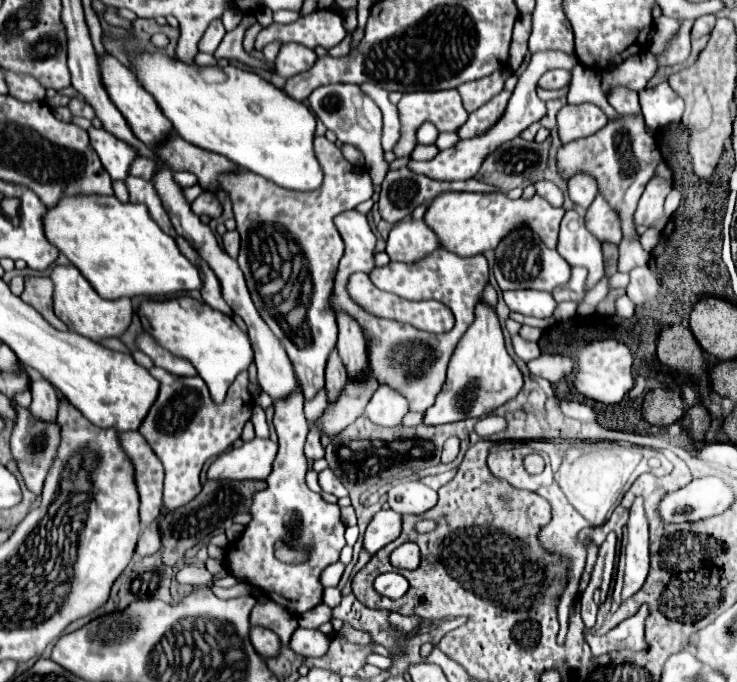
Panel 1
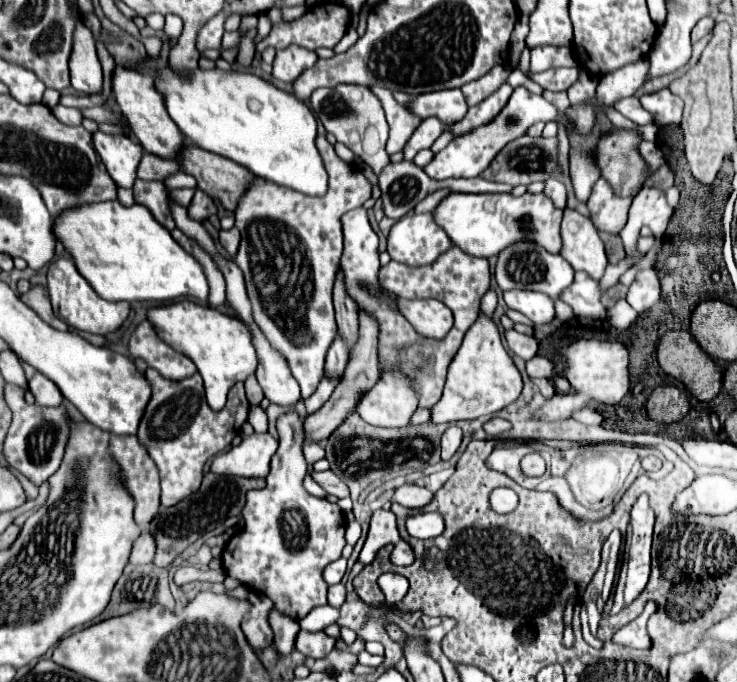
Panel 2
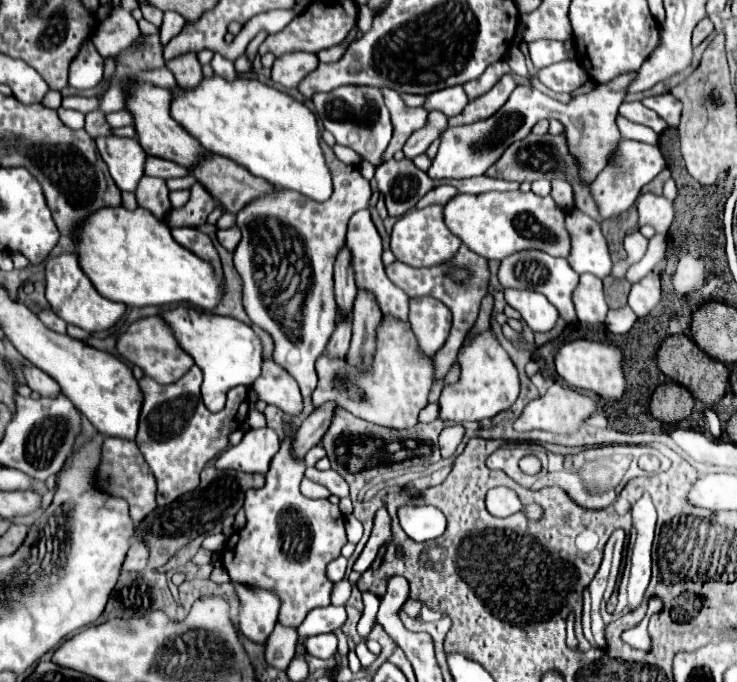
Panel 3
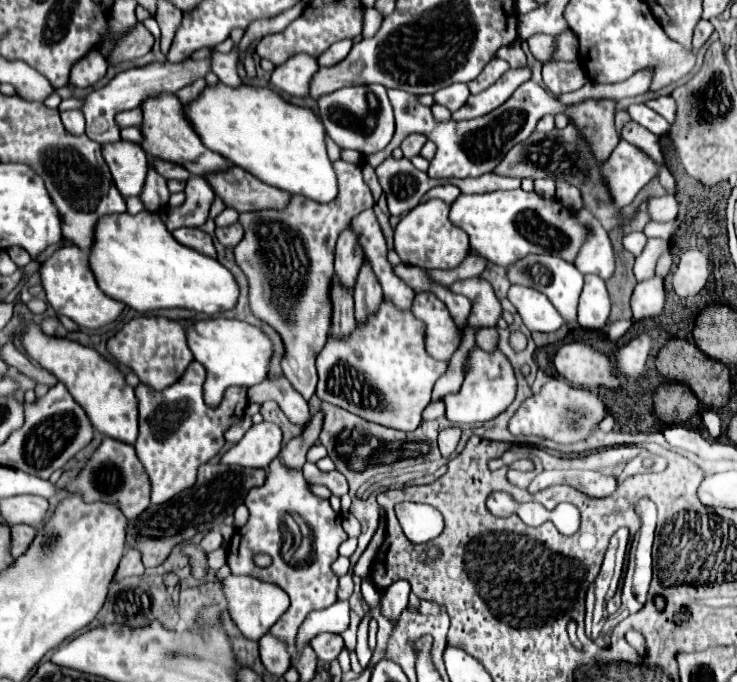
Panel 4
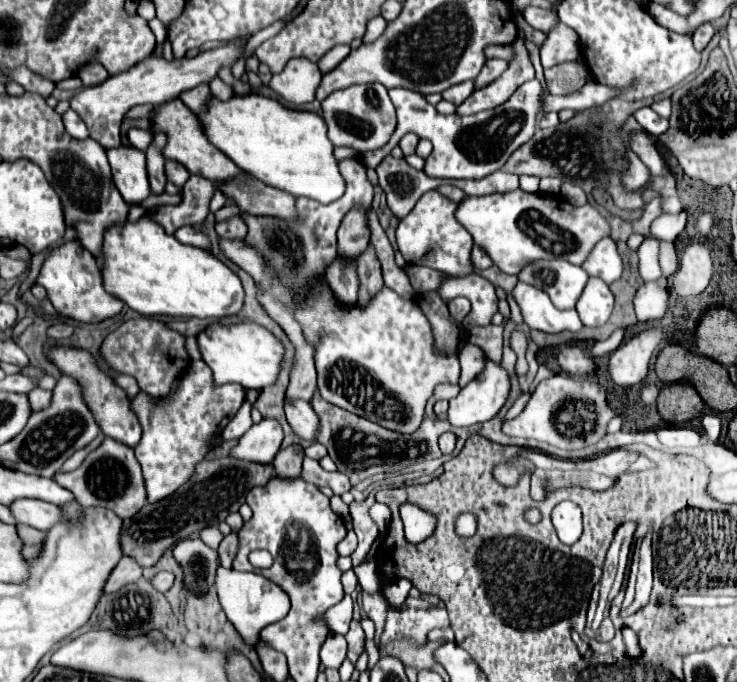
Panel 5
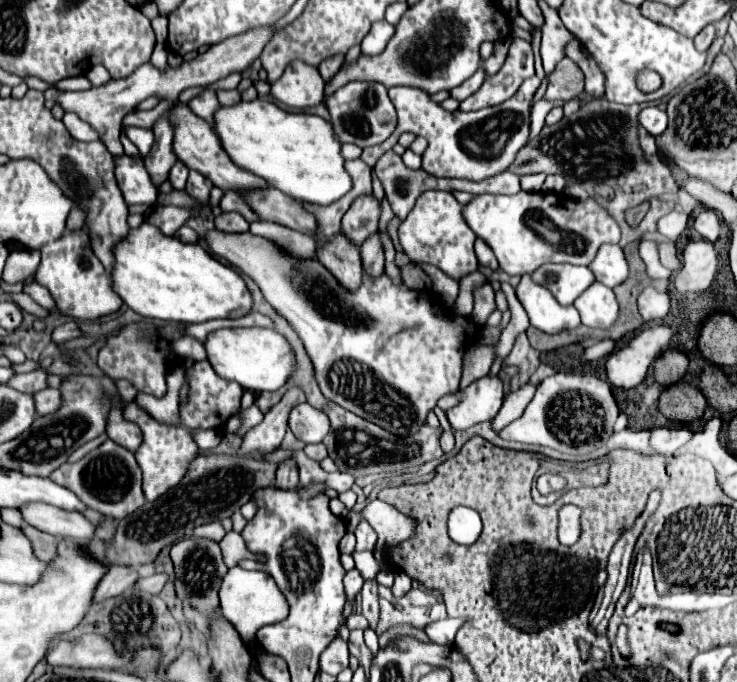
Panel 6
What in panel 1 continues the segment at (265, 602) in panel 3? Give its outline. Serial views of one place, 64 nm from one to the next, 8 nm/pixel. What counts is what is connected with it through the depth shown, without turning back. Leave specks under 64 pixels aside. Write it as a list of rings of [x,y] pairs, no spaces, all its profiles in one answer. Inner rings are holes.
[[[256,626],[250,630],[250,640],[262,658],[276,658],[282,650],[280,638],[272,630],[262,626]]]

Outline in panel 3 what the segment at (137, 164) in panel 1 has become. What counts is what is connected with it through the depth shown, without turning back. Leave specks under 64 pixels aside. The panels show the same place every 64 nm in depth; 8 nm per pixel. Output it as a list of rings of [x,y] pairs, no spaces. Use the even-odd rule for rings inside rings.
[[[148,156],[144,162],[144,176],[156,176],[156,178],[168,180],[168,178],[180,178],[186,174],[188,174],[188,170],[184,166],[170,162],[170,160]]]

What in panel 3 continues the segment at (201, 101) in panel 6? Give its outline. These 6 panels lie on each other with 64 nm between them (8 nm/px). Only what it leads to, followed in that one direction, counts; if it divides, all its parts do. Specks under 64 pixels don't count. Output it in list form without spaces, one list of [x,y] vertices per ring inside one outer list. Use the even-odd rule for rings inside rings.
[[[188,52],[184,56],[176,56],[166,62],[168,70],[174,74],[176,82],[182,88],[194,88],[202,80],[202,70],[196,52]]]

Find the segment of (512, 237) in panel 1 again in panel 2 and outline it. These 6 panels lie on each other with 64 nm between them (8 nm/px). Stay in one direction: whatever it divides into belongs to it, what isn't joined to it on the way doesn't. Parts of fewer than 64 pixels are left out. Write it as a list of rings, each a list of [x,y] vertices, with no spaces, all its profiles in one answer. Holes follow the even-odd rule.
[[[522,240],[504,248],[496,264],[496,282],[502,290],[536,290],[548,294],[552,300],[558,300],[560,292],[572,284],[572,278],[574,270],[560,254],[550,254],[540,244],[530,240]]]

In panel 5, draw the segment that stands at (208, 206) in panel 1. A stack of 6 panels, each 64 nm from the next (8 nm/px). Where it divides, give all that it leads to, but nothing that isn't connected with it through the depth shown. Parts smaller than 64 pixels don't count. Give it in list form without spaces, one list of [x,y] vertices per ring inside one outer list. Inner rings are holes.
[[[190,176],[182,190],[184,200],[180,204],[158,206],[152,212],[152,218],[160,222],[168,234],[174,234],[182,226],[202,224],[208,216],[208,206],[216,186],[202,176]]]

